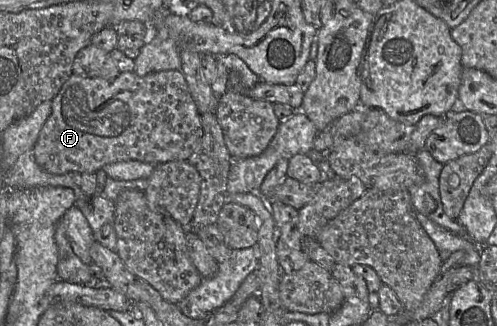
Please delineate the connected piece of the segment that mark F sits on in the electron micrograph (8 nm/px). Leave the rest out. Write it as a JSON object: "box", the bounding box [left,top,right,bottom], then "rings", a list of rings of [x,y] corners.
{"box":[34,70,203,175],"rings":[[[166,70],[138,76],[120,72],[114,79],[89,78],[72,74],[51,100],[52,110],[34,147],[35,162],[53,175],[94,172],[107,164],[137,160],[158,165],[187,160],[198,148],[203,128],[200,113],[181,70]]]}

